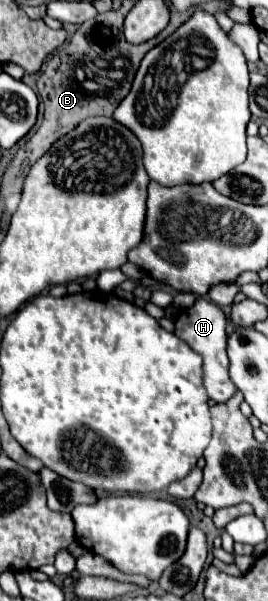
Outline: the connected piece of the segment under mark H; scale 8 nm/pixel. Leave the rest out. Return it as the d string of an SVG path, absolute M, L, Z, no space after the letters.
M199 297L193 307L183 309L175 319L175 335L181 337L183 341L187 341L189 347L203 357L203 383L205 383L209 399L213 399L215 403L223 403L237 393L235 385L227 373L229 357L225 351L225 345L227 345L225 323L227 323L225 313L213 301L209 301L205 297Z

